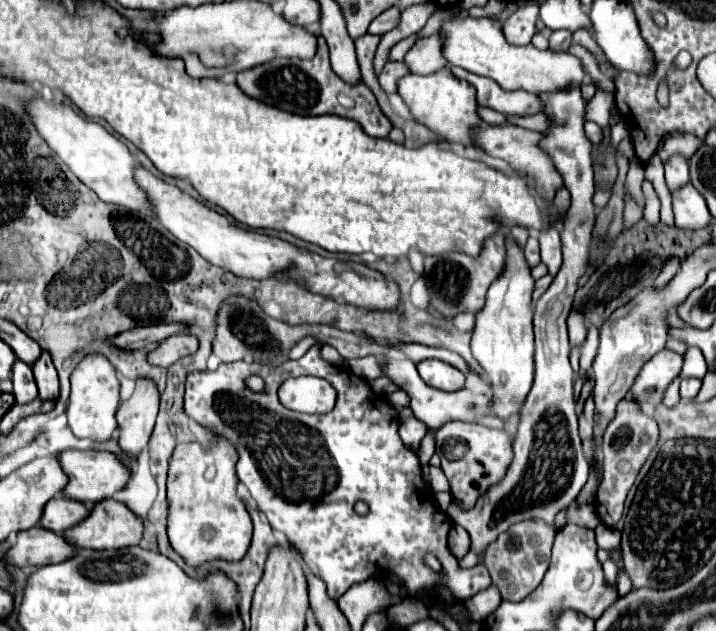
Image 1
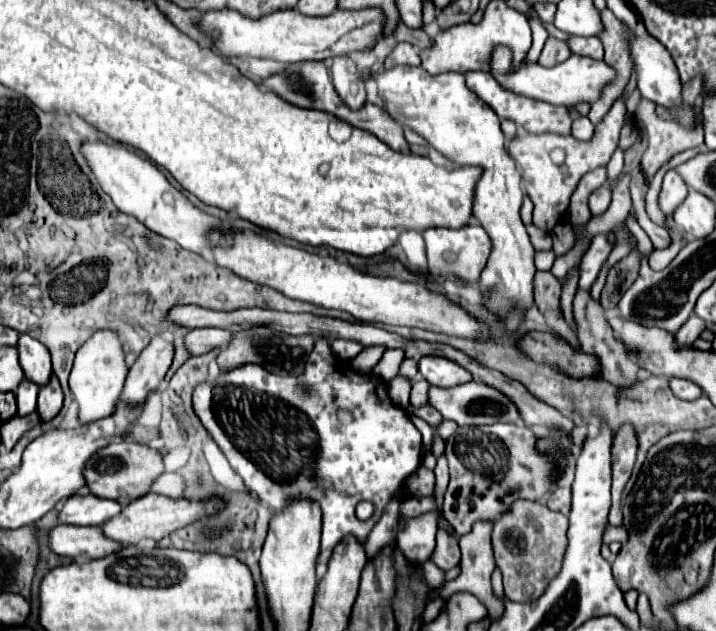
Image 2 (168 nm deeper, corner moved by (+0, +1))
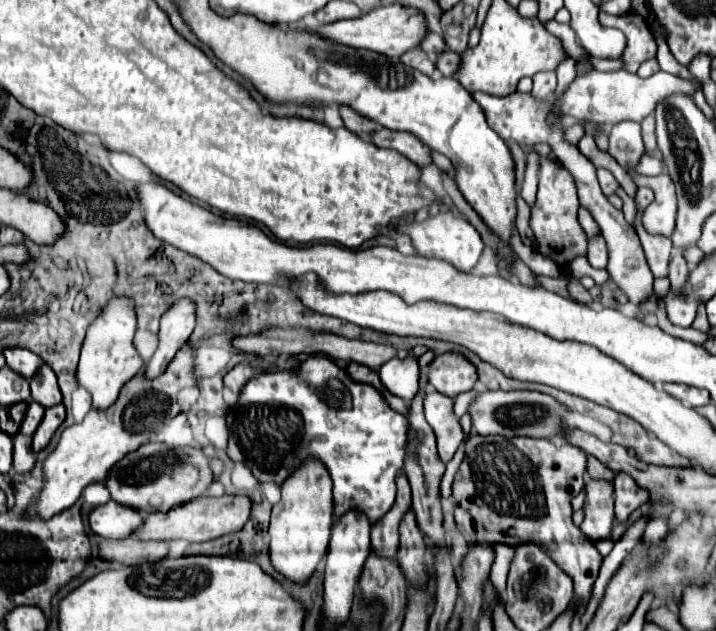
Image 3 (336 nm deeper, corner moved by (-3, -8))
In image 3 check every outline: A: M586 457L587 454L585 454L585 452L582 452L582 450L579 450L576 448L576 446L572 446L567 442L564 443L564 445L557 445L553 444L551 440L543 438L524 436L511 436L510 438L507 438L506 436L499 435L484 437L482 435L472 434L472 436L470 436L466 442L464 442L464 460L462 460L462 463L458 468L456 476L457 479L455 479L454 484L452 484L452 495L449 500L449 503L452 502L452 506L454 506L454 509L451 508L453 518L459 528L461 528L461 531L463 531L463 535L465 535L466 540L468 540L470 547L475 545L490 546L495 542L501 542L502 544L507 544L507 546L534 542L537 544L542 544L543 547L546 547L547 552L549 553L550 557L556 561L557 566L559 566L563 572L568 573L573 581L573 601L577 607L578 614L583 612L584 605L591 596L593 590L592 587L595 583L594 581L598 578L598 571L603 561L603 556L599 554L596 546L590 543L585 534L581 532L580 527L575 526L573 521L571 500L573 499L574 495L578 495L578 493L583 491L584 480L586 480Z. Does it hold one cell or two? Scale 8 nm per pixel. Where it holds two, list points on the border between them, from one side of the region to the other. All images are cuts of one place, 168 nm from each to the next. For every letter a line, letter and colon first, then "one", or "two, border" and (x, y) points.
A: one

